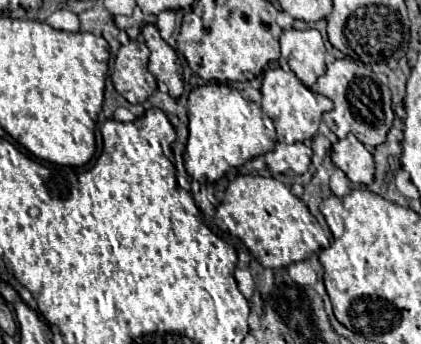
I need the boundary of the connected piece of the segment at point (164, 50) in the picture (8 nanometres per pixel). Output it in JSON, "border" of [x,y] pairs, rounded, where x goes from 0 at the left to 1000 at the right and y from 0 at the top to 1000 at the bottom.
{"border":[[[344,70],[335,81],[335,99],[344,110],[349,140],[359,145],[349,198],[378,238],[387,238],[401,256],[401,273],[411,285],[425,285],[435,267],[435,221],[420,192],[425,169],[416,145],[378,105],[378,87],[363,70]]]}

